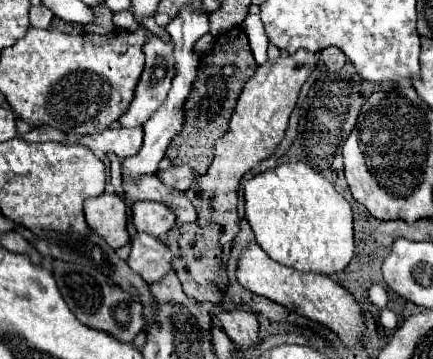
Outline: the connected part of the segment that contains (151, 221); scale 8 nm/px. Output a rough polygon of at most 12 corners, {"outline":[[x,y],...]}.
{"outline":[[150,201],[134,203],[138,233],[160,239],[174,225],[174,213]]}

